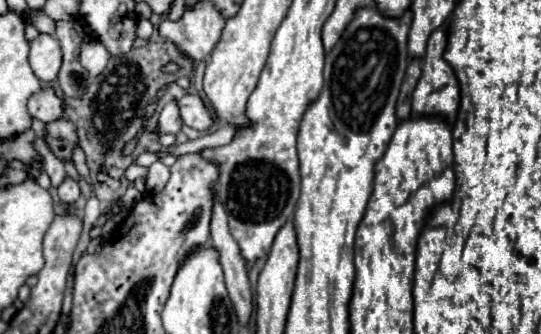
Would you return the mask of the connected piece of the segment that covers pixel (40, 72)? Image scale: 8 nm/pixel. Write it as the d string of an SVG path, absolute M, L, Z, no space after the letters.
M40 33L32 43L30 43L30 65L32 71L40 81L54 81L60 65L62 65L62 51L60 43L54 35Z

